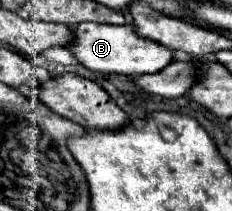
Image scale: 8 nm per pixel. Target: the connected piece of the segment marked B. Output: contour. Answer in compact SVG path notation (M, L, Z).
M84 22L76 26L76 44L72 44L72 52L88 70L100 74L126 74L126 76L142 76L160 72L174 60L174 52L154 40L136 36L132 24L124 26L110 26L110 24L96 24Z

